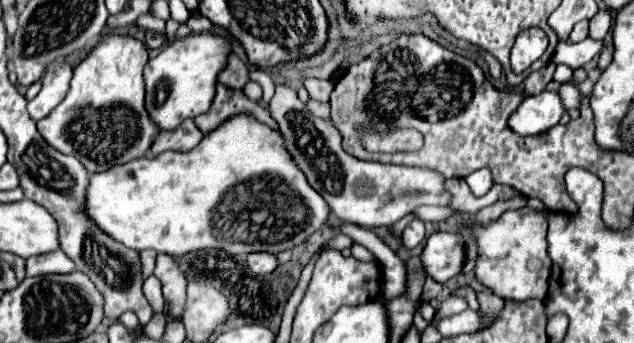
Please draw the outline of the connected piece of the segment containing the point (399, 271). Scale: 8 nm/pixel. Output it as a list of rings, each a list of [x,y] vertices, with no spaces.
[[[340,224],[340,232],[350,236],[354,242],[364,244],[378,258],[384,270],[382,292],[386,300],[394,300],[406,294],[406,264],[372,230],[366,230],[354,224]]]

